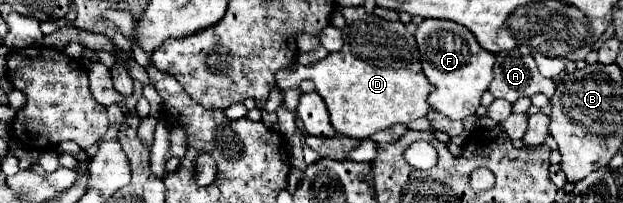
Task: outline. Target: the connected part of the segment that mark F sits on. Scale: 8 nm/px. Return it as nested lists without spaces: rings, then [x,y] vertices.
[[[423,19],[423,23],[417,25],[415,39],[421,53],[423,73],[435,85],[429,95],[431,109],[447,115],[449,119],[467,119],[475,115],[481,105],[481,95],[493,81],[495,55],[485,51],[467,27],[447,19]]]

